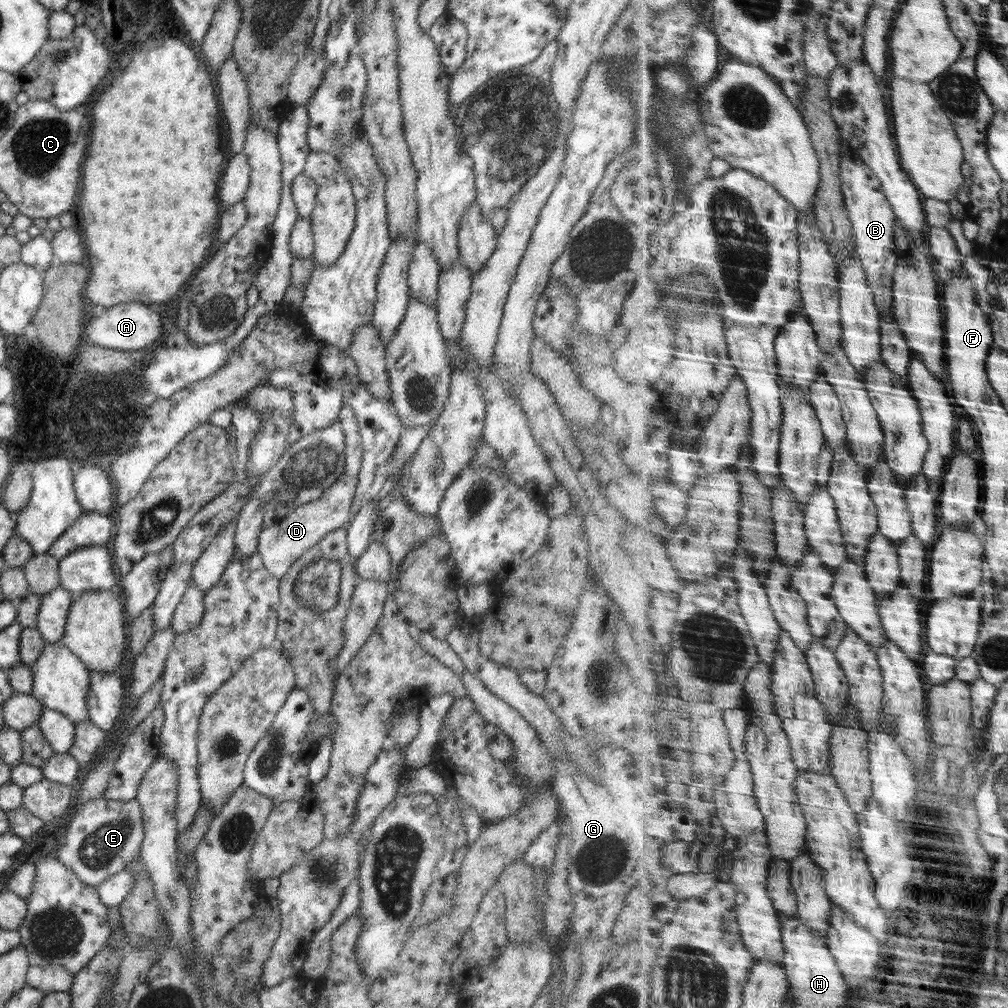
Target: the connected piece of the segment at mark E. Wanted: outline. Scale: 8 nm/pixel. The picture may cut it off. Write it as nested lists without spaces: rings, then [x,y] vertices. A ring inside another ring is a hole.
[[[103,797],[89,800],[69,823],[63,842],[57,850],[57,858],[73,870],[84,884],[97,887],[140,856],[143,822],[142,808],[135,798],[128,803]]]

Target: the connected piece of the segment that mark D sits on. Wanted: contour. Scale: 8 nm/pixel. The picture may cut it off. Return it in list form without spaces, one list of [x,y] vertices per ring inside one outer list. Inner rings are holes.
[[[344,404],[339,412],[339,424],[344,433],[345,465],[339,479],[323,490],[322,496],[299,507],[293,507],[282,513],[273,524],[264,528],[259,535],[257,554],[260,556],[268,573],[276,579],[282,579],[290,566],[304,556],[312,546],[316,546],[330,532],[346,527],[351,514],[351,502],[358,484],[358,473],[361,467],[363,448],[357,418],[352,407]]]

